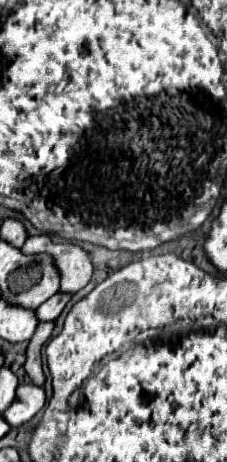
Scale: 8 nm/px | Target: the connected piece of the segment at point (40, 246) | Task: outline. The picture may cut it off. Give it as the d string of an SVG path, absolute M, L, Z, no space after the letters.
M41 234L41 236L27 238L21 252L23 254L43 254L45 252L53 256L53 266L57 266L57 274L61 274L59 292L75 294L91 280L91 274L93 274L91 258L83 248L75 244L53 242L47 234Z

